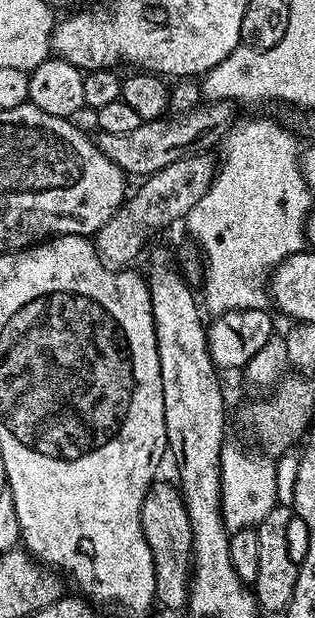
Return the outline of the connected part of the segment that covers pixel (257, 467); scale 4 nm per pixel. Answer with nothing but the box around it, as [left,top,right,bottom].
[221,442,278,532]

